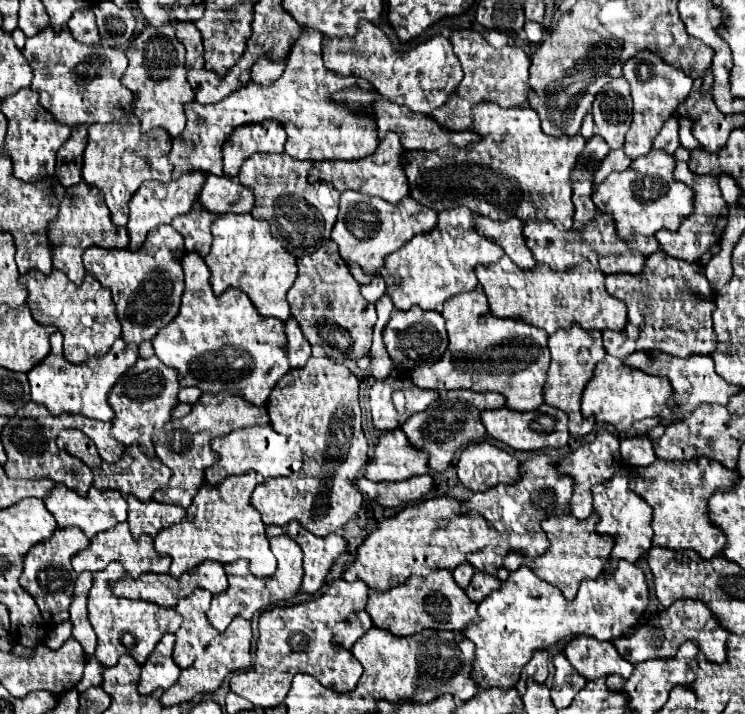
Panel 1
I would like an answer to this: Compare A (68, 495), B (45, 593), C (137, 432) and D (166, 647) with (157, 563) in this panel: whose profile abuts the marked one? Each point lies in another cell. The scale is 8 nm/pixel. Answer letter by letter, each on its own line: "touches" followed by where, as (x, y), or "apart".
A: touches (108, 530)
B: touches (75, 554)
C: apart
D: apart

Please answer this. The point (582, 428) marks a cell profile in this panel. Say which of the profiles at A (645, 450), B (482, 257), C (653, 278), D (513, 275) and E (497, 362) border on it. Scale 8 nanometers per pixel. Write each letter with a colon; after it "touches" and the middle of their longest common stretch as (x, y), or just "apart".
A: apart
B: apart
C: touches (603, 344)
D: touches (581, 327)
E: touches (547, 370)

